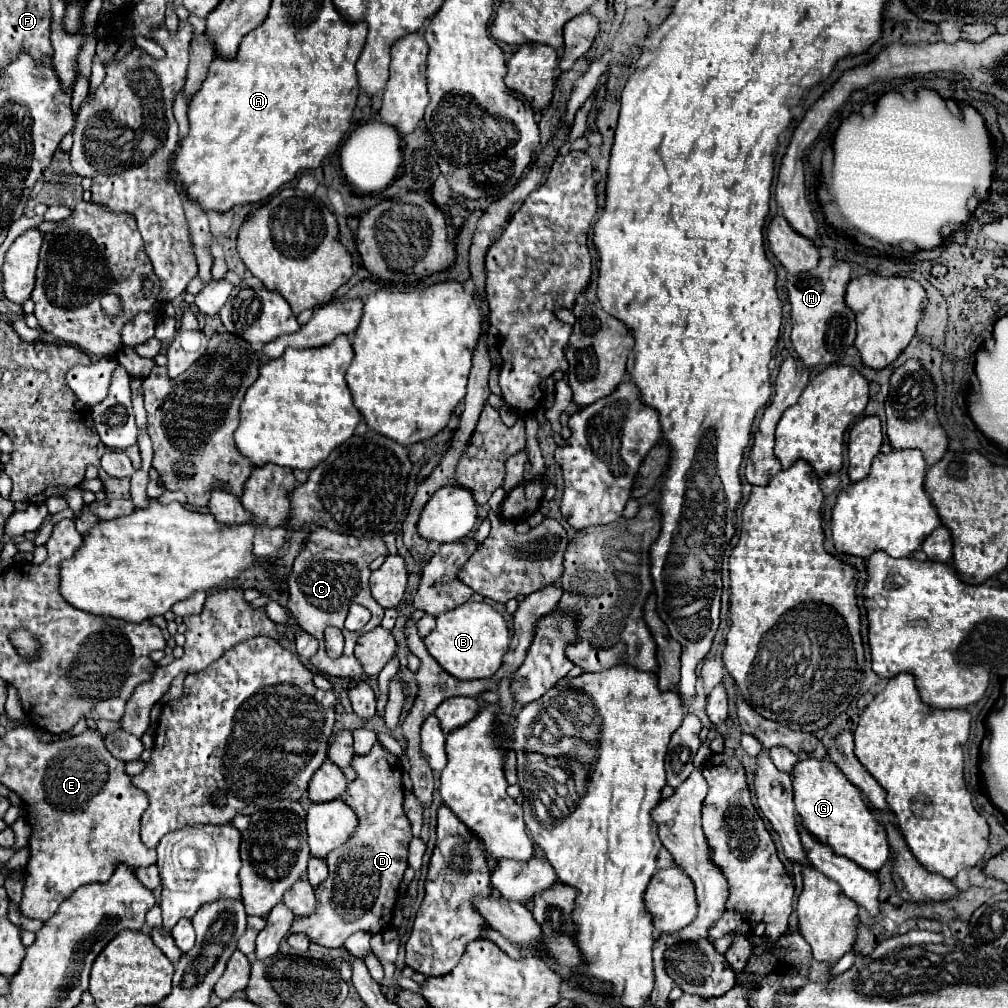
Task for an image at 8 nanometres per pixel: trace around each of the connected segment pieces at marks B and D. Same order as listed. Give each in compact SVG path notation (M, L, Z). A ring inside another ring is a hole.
M465 602L449 612L439 614L435 630L427 634L423 642L445 672L457 680L479 680L491 678L499 670L503 656L509 650L509 630L503 616L489 604Z
M375 742L367 754L355 754L351 766L357 778L347 784L341 800L353 808L359 824L351 840L347 840L343 848L331 850L325 858L329 876L315 890L319 906L311 916L295 916L287 932L287 936L307 934L311 942L325 948L341 948L343 942L359 930L377 934L391 924L399 884L407 868L407 848L413 838L403 812L403 770L399 758Z

